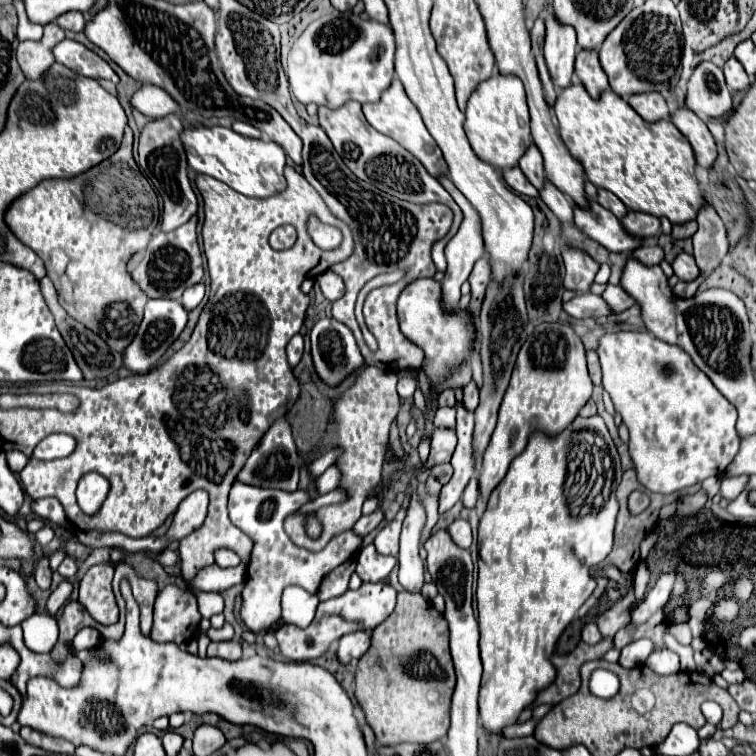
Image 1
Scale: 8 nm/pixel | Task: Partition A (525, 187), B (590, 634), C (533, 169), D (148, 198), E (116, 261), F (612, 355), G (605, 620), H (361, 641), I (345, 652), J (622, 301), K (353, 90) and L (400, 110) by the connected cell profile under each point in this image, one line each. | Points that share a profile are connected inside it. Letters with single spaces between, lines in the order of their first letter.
A
B
C
D E
F
G
H I
J
K
L

